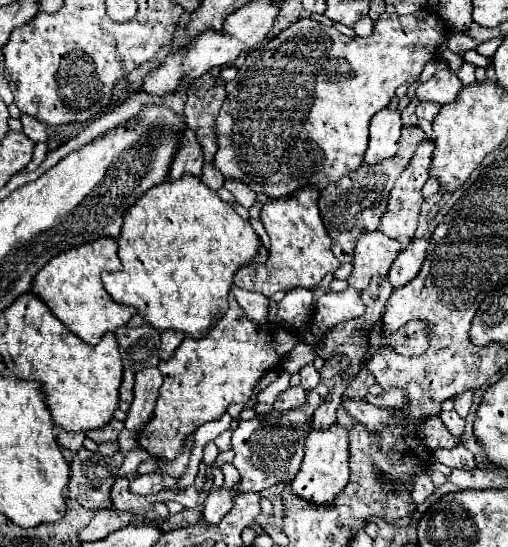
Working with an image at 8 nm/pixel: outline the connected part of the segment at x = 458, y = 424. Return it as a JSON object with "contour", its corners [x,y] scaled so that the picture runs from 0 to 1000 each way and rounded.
{"contour":[[[888,750],[888,753],[868,753],[868,768],[872,768],[872,775],[880,779],[880,786],[884,786],[892,797],[904,797],[904,793],[911,790],[915,768],[911,768],[896,750]]]}

